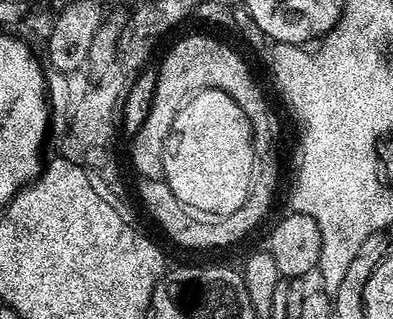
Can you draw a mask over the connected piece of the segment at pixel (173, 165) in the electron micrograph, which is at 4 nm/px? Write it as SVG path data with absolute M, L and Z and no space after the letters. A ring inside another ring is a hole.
M202 90L191 96L178 110L166 138L163 179L170 190L194 210L229 216L246 202L255 171L252 123L242 114L242 106L222 90Z

